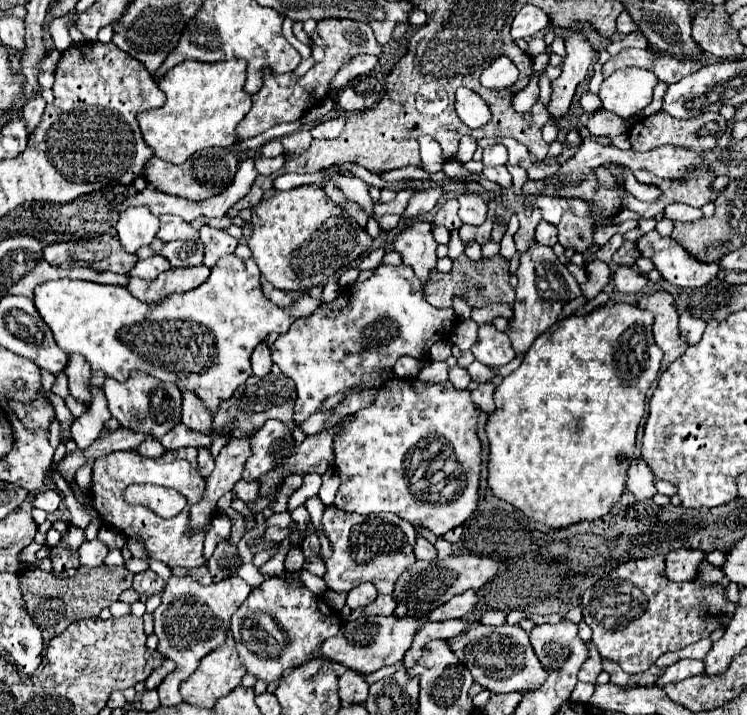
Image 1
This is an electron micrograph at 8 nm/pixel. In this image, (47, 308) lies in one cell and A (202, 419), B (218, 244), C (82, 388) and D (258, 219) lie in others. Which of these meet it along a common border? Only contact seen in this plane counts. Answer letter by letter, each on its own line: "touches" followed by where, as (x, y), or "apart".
A: touches (199, 400)
B: touches (220, 258)
C: touches (83, 358)
D: touches (258, 267)

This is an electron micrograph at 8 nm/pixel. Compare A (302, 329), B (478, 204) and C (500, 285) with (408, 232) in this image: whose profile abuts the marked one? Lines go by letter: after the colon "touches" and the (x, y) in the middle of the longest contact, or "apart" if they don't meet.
A: touches (413, 272)
B: apart
C: touches (428, 276)

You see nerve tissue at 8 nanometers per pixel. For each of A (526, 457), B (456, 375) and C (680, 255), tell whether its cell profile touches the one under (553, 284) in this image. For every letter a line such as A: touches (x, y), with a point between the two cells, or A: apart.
A: touches (540, 335)
B: apart
C: apart

